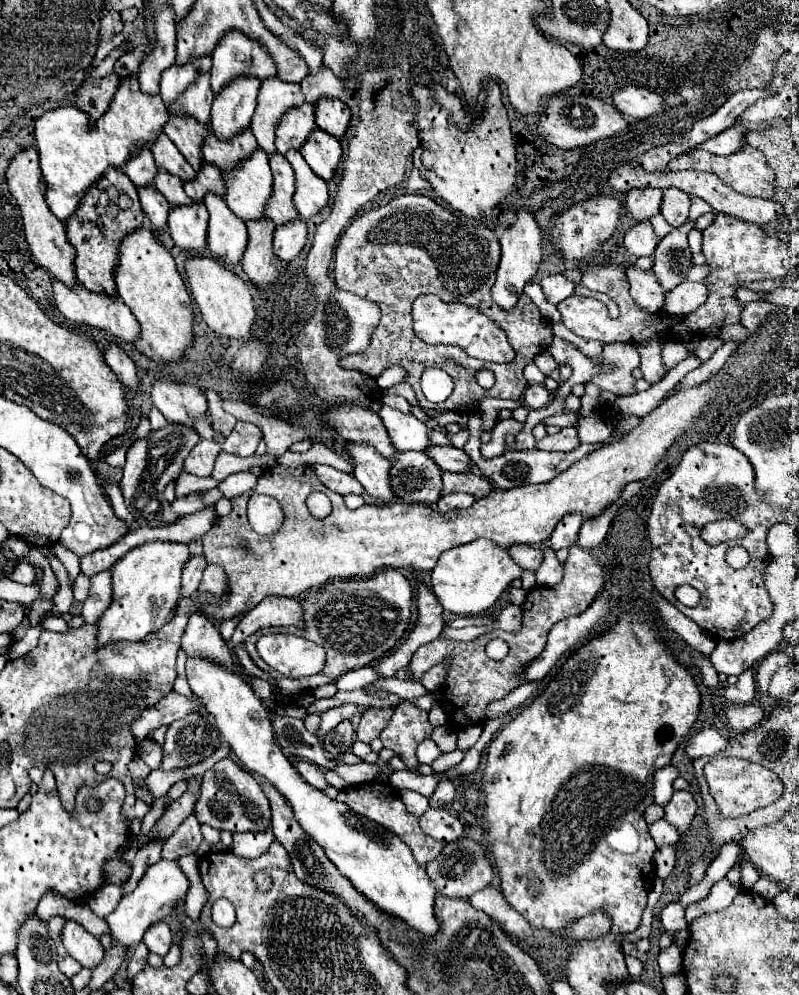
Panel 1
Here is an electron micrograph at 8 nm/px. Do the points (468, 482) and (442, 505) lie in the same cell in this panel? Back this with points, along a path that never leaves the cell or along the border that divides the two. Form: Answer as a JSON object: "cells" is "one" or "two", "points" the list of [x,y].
{"cells":"two","points":[[441,497],[452,493],[469,493],[472,494],[476,499]]}

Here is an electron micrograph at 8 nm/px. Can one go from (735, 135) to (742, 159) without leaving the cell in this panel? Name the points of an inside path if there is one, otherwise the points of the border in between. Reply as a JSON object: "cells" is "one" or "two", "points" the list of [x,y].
{"cells":"two","points":[[694,149],[727,156],[727,154],[732,154],[746,145]]}

